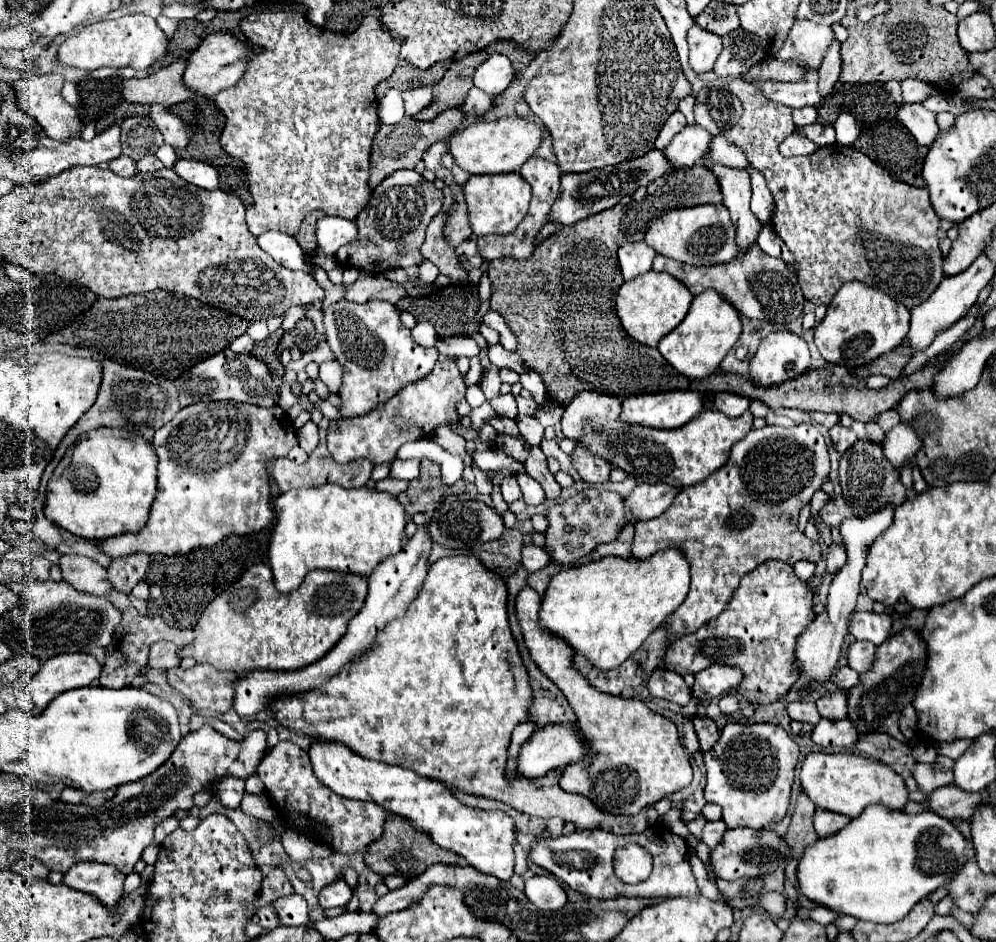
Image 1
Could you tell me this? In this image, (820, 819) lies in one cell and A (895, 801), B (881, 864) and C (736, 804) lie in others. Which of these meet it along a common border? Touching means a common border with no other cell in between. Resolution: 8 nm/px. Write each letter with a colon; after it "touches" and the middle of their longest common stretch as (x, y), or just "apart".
A: touches (835, 812)
B: touches (836, 832)
C: apart

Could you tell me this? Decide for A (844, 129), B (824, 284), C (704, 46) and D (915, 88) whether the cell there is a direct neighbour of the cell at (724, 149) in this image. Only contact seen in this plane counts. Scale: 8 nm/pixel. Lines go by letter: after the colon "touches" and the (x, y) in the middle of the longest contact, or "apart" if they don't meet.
A: apart
B: touches (739, 148)
C: apart
D: apart

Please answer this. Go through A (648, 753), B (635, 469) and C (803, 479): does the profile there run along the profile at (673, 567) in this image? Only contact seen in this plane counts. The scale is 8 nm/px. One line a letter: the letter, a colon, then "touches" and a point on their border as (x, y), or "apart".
A: touches (550, 632)
B: apart
C: touches (689, 573)

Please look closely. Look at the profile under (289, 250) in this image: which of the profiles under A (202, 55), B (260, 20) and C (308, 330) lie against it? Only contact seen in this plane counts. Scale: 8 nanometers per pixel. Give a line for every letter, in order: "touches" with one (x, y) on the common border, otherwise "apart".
A: apart
B: touches (278, 231)
C: apart

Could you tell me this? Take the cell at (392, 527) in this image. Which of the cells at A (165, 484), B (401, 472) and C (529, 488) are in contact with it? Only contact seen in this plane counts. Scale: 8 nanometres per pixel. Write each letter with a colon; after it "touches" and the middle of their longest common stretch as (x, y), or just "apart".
A: touches (273, 514)
B: apart
C: apart

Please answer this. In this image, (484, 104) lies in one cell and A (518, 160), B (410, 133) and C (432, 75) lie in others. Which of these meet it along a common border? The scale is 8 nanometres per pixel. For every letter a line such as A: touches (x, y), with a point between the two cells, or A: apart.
A: touches (471, 123)
B: touches (466, 118)
C: apart

